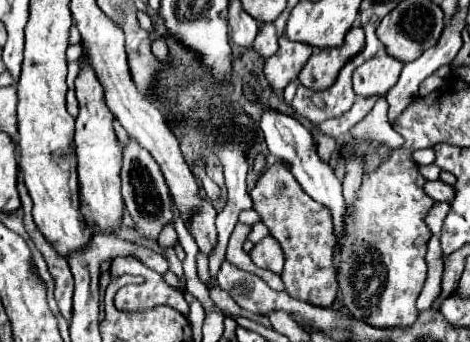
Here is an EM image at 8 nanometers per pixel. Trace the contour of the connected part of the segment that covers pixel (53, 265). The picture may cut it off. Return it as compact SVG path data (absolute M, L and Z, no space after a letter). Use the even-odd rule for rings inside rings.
M18 180L18 192L20 192L20 202L22 202L22 218L24 218L26 232L30 234L30 238L34 240L36 248L42 252L42 256L48 264L48 270L54 278L56 304L58 304L62 316L70 322L72 320L72 294L74 294L74 280L72 280L70 266L64 260L60 260L60 256L56 256L56 252L52 252L52 248L48 248L48 244L44 244L44 238L40 236L40 232L32 220L32 200L30 200L28 190L24 188L22 180Z

